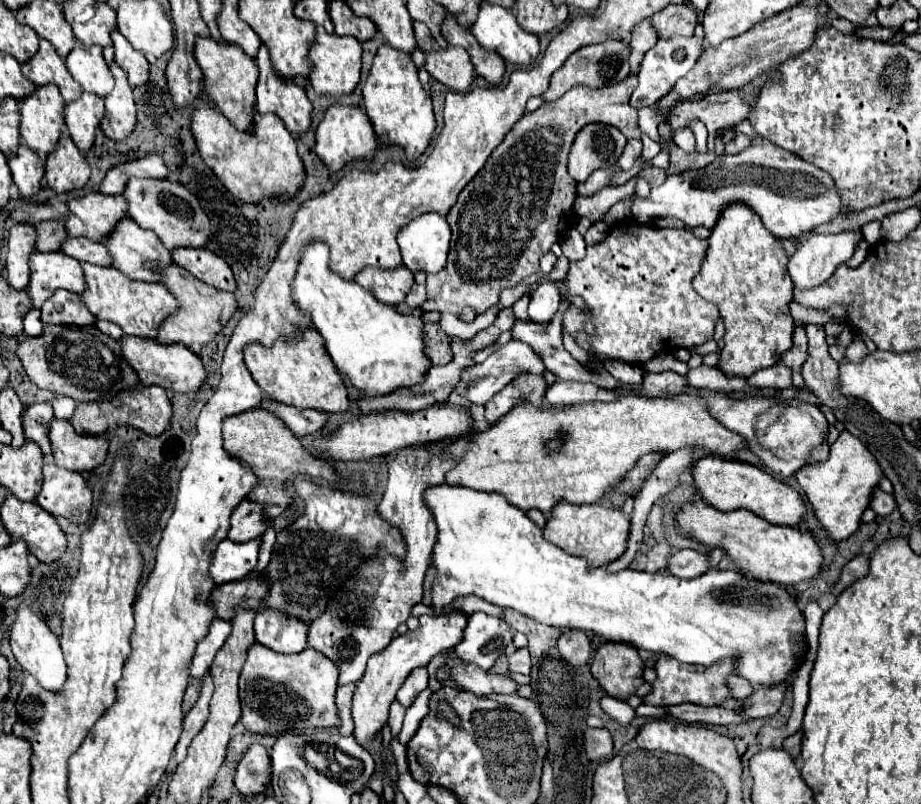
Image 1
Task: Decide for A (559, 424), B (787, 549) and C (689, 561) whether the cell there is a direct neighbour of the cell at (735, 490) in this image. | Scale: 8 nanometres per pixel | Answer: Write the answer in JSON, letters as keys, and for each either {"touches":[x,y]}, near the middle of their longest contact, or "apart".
{"A":{"touches":[720,455]},"B":{"touches":[746,510]},"C":"apart"}

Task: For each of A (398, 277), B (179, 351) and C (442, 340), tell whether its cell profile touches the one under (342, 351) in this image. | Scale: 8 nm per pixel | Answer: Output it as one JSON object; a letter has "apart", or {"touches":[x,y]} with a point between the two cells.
{"A":{"touches":[372,295]},"B":"apart","C":{"touches":[424,345]}}

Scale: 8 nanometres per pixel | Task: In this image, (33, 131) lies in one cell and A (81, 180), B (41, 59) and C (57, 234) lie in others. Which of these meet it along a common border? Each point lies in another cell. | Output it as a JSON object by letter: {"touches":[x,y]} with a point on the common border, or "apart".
{"A":{"touches":[56,145]},"B":{"touches":[57,87]},"C":"apart"}

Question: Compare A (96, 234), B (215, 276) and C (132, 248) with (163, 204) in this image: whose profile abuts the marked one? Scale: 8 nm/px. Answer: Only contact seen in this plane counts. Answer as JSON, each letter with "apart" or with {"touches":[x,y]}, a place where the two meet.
{"A":{"touches":[127,204]},"B":{"touches":[189,246]},"C":{"touches":[153,231]}}

